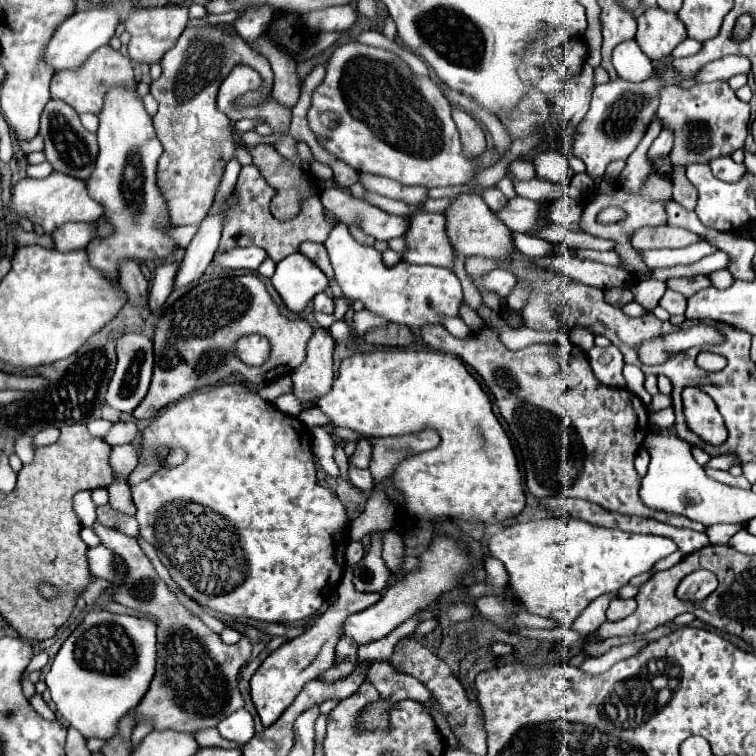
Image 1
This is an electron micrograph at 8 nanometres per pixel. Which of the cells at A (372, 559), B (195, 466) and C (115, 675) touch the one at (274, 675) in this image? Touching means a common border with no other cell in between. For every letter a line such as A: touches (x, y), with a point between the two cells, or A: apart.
A: touches (359, 590)
B: touches (340, 579)
C: apart

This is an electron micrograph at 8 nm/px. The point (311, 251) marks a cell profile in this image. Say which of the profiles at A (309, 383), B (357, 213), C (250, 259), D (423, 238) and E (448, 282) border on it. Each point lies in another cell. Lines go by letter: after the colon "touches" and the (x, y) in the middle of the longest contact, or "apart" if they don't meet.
A: apart
B: apart
C: apart
D: apart
E: touches (330, 261)

